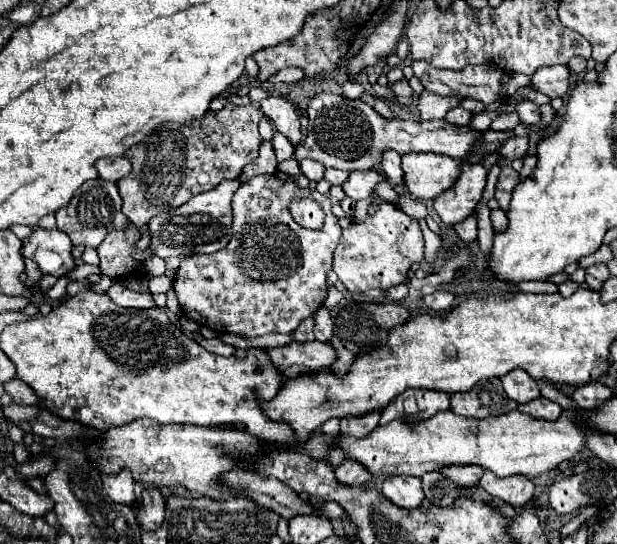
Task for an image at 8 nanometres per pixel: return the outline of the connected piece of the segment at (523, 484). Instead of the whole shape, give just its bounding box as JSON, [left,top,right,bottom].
[479,471,533,507]

